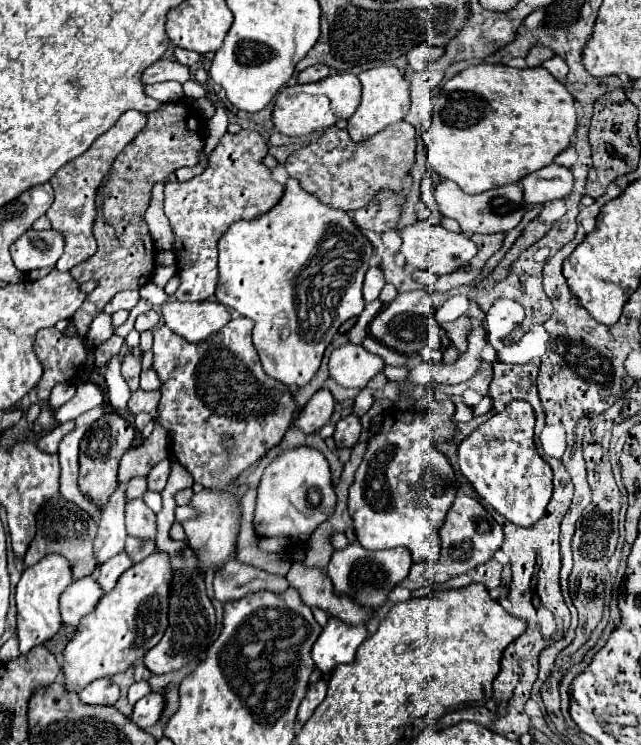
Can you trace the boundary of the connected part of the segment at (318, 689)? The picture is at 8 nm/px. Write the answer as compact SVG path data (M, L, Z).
M320 680L316 684L310 684L308 692L306 692L306 696L298 708L298 722L306 724L308 718L314 714L314 710L324 702L324 698L326 698L326 682Z

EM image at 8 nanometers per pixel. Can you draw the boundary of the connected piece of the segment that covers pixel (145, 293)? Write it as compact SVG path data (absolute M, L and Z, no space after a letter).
M148 282L144 288L140 288L140 296L142 298L146 298L148 302L152 302L152 304L156 304L156 306L162 306L166 300L168 300L168 296L166 296L166 292L162 290L162 288L158 288L158 286L154 286L152 282Z

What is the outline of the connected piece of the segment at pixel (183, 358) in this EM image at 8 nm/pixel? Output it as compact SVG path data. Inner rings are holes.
M236 318L230 320L220 332L198 344L182 340L168 326L154 330L154 370L160 378L162 392L160 404L156 408L156 420L170 434L172 460L184 466L192 474L194 482L206 488L228 486L270 448L278 446L296 416L294 394L262 370L258 352L252 344L252 326L254 322L250 318ZM228 440L234 442L232 448L226 446Z

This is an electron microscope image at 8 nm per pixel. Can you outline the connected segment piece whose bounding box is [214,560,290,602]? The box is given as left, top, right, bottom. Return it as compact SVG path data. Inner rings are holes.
M230 560L214 576L214 596L220 602L236 600L240 596L246 596L248 592L258 592L258 590L272 590L276 594L282 594L288 590L288 586L290 584L284 576L268 574L254 566L240 564L238 560Z

